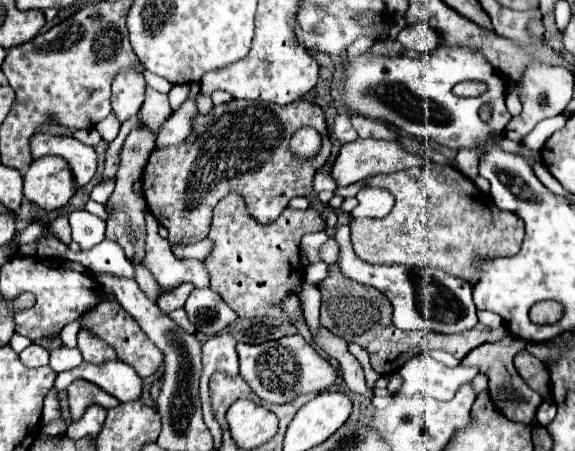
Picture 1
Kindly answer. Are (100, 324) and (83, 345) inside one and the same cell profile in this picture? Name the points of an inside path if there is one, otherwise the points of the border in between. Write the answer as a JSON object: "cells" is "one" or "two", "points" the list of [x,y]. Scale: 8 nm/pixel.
{"cells":"two","points":[[82,328],[90,330],[91,334],[98,335],[100,339],[103,339],[103,342],[113,347],[116,350],[117,358]]}

